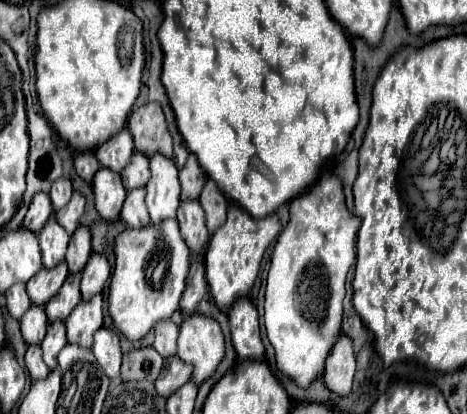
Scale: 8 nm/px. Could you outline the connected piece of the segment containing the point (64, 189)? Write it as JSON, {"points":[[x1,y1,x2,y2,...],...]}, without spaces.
{"points":[[59,178,59,182,53,182,51,188,51,202,53,202,53,210,61,210,69,200,71,200,71,182,67,178]]}

